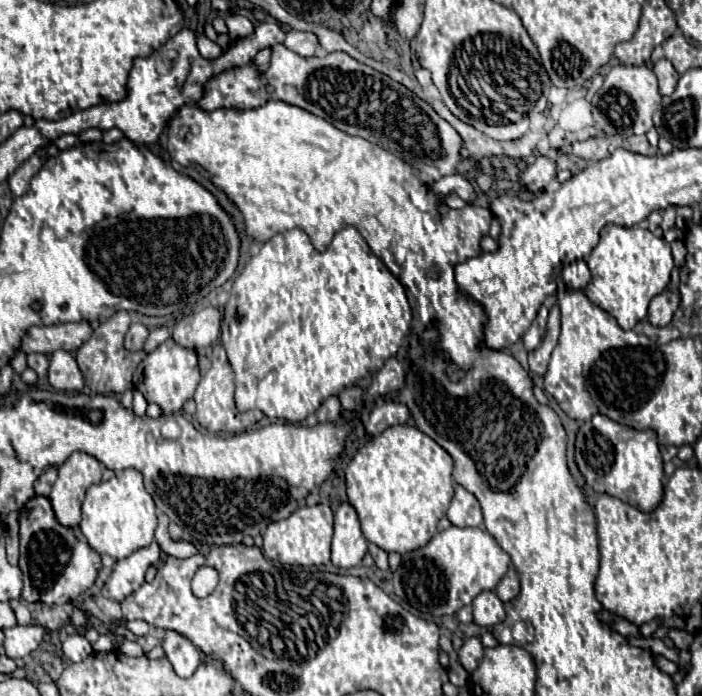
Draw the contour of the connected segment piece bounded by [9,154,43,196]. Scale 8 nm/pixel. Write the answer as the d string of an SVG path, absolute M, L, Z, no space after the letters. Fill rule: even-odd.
M33 154L27 162L23 162L11 176L9 176L9 188L15 196L23 196L29 190L29 182L31 178L37 174L37 170L41 168L41 158L37 154Z

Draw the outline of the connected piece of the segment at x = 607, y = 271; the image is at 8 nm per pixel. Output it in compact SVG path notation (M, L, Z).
M607 224L601 230L599 244L587 258L587 266L591 270L591 282L583 290L585 296L595 306L609 312L623 330L631 330L647 316L649 300L667 288L675 264L665 238L657 238L639 226L625 228Z

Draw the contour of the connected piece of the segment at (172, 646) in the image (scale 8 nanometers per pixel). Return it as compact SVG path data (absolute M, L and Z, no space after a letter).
M169 630L167 638L163 640L163 648L167 654L167 660L173 664L177 676L189 678L195 674L195 670L201 664L201 652L181 634Z

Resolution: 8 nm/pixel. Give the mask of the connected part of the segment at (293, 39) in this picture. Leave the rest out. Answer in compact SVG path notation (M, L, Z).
M289 30L287 38L283 42L289 50L297 52L299 56L315 56L315 48L319 46L317 36L313 32L299 32L299 30Z

